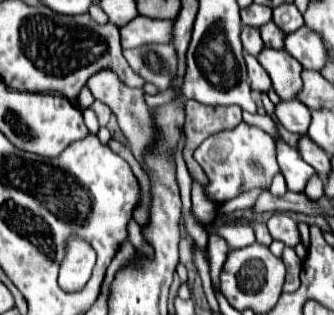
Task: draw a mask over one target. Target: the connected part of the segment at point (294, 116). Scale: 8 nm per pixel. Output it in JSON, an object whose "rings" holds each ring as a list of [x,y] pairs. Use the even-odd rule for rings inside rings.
{"rings":[[[299,100],[279,102],[275,106],[275,120],[279,122],[279,126],[283,126],[285,130],[289,130],[293,134],[307,132],[307,128],[309,128],[309,108],[305,108],[305,104],[301,104]]]}

